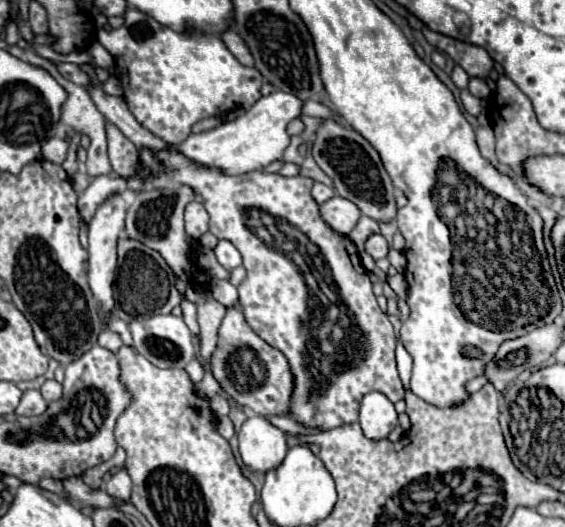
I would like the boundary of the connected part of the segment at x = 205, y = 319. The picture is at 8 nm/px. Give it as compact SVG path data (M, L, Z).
M201 297L196 305L197 320L200 327L201 354L205 360L209 360L209 354L215 350L217 330L219 330L219 324L221 324L227 308L223 308L223 304L208 297Z

